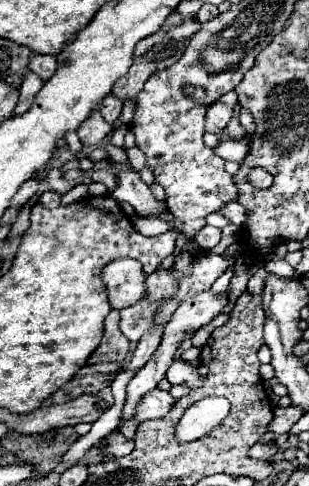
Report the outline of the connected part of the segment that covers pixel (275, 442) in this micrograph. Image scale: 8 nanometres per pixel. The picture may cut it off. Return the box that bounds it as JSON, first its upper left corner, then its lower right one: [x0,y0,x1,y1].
[248,433,288,461]

